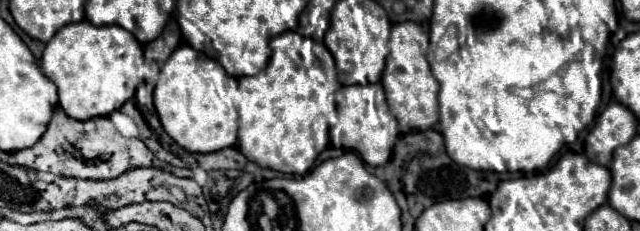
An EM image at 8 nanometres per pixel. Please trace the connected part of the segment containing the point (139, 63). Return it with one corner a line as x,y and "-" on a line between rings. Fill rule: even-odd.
83,20
77,24
67,24
47,42
47,48
43,50
41,58
41,70
49,80
55,82
59,90
59,106
65,110
67,116
73,116
75,120
109,116
133,98
137,84
143,80
143,46
131,32
121,26
93,26
91,22

